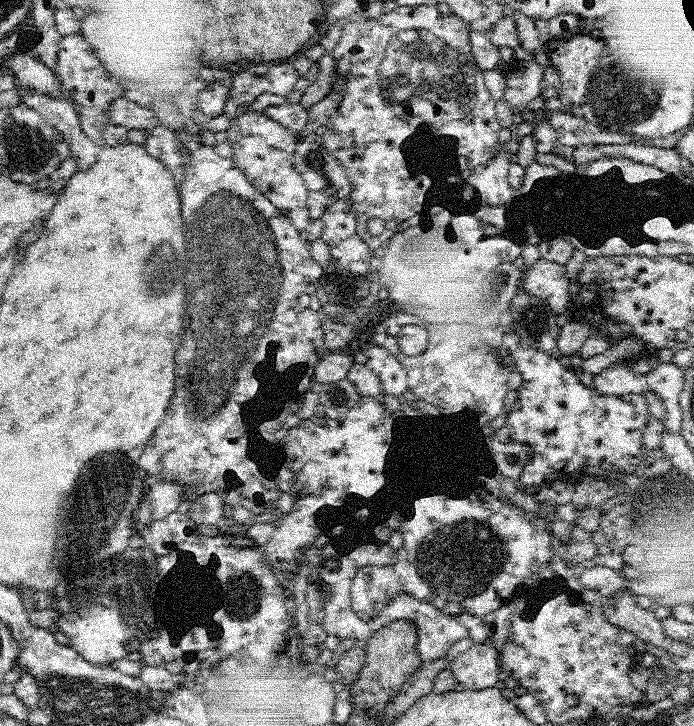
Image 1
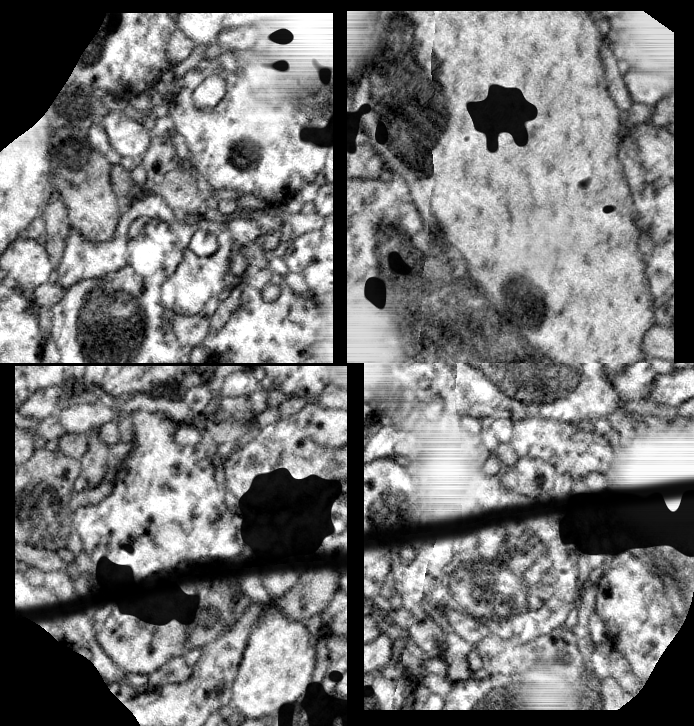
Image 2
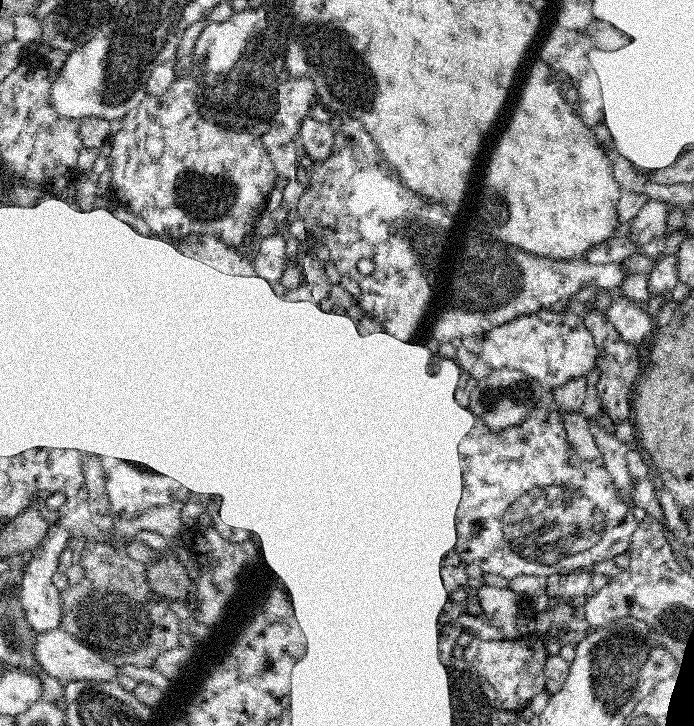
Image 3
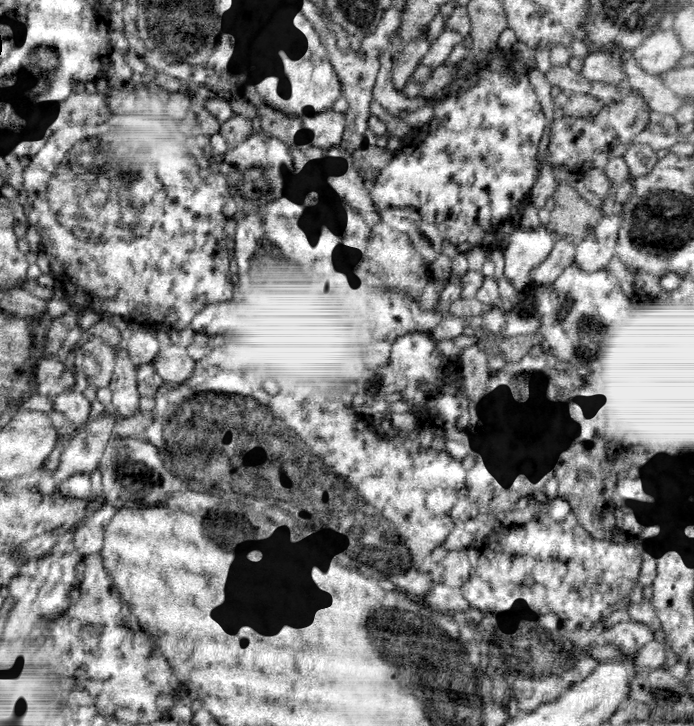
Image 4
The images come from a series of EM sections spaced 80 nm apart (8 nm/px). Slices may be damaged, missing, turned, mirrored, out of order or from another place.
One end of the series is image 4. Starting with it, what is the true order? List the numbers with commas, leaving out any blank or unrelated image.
4, 2, 1, 3

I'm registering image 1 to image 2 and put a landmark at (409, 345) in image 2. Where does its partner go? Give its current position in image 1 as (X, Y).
(248, 349)

